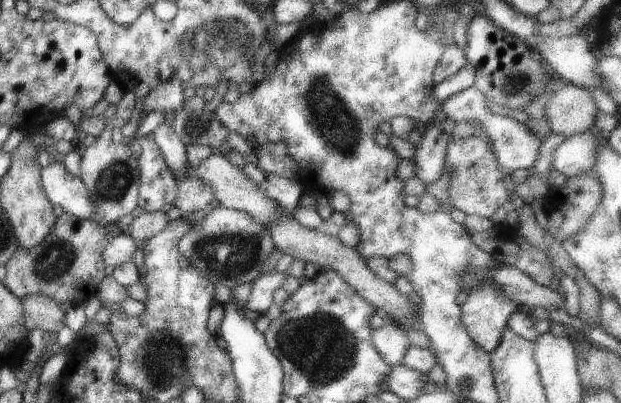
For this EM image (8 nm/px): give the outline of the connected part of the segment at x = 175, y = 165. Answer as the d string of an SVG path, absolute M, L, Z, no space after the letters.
M169 118L167 120L157 129L154 129L153 136L168 169L173 172L177 183L180 183L185 179L184 174L189 171L187 166L187 146L176 136L170 126Z

